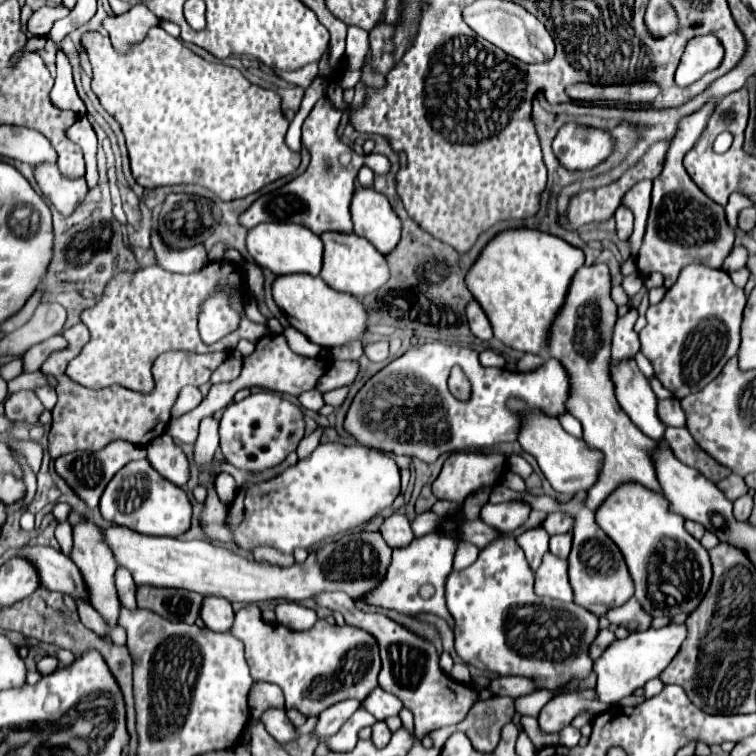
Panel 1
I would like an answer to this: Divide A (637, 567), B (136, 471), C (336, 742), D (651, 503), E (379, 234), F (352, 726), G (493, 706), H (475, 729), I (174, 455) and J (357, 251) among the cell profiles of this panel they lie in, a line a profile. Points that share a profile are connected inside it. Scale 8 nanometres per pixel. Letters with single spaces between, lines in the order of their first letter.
A D
B
C F
E
G H
I
J

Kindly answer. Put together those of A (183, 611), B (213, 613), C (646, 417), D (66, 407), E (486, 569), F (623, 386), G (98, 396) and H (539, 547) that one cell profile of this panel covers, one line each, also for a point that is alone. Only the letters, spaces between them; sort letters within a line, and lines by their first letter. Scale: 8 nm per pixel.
A
B
C F
D G
E
H

